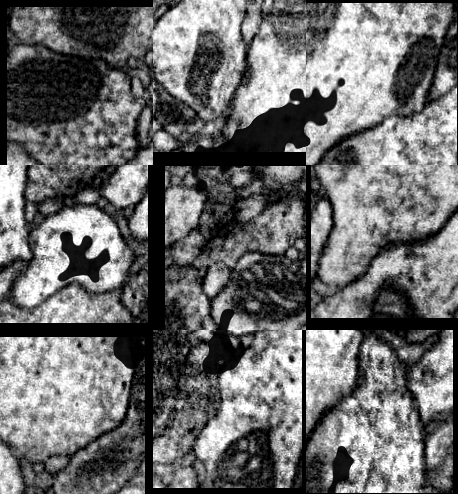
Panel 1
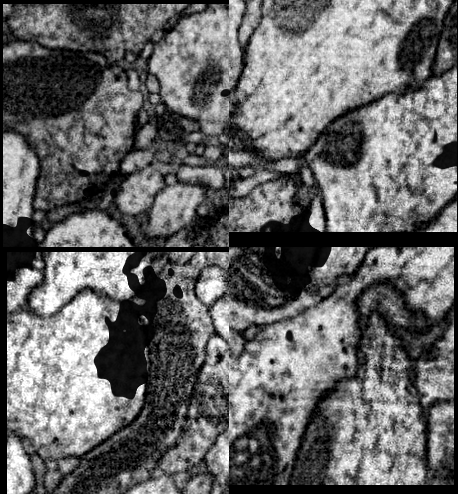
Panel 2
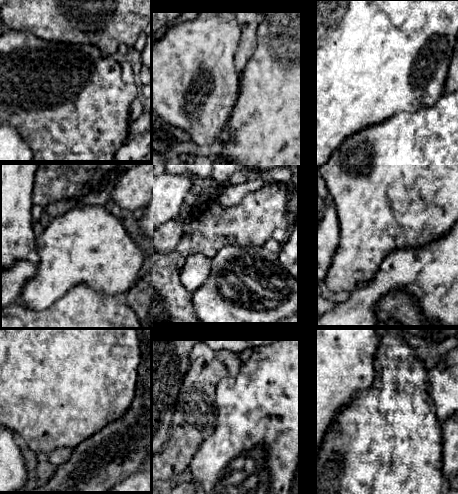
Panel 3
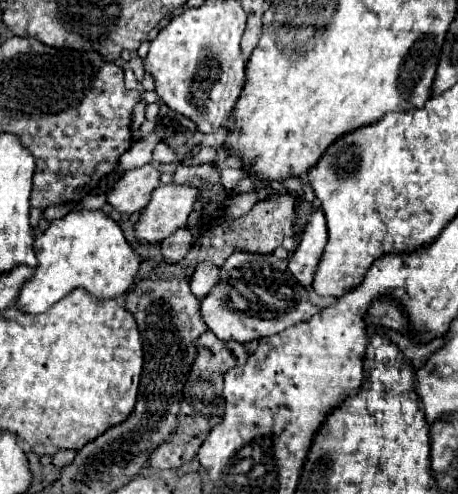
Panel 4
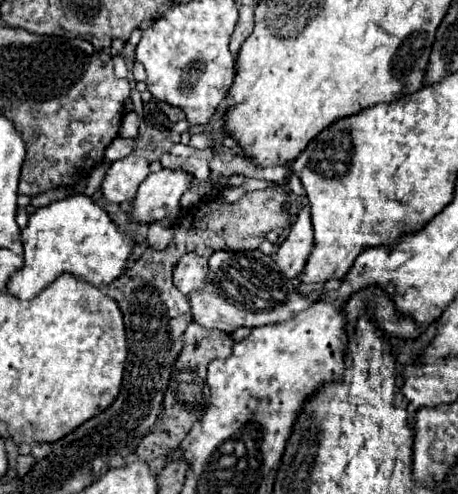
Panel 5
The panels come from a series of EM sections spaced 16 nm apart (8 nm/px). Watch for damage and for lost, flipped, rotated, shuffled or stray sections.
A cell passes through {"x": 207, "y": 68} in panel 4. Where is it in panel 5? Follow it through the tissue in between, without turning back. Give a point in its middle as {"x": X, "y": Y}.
{"x": 186, "y": 53}

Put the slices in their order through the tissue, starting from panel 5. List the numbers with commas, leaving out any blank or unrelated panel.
5, 2, 3, 4, 1

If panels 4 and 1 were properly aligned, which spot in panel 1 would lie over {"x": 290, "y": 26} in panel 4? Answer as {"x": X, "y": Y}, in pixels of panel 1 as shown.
{"x": 290, "y": 13}

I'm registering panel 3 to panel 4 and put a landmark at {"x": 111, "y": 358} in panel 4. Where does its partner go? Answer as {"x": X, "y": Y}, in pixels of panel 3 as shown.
{"x": 108, "y": 355}

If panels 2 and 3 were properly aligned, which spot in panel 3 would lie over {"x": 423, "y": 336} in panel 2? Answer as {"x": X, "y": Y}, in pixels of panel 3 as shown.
{"x": 440, "y": 345}

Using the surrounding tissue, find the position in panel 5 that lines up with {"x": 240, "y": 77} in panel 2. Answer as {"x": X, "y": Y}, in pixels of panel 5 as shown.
{"x": 231, "y": 85}

